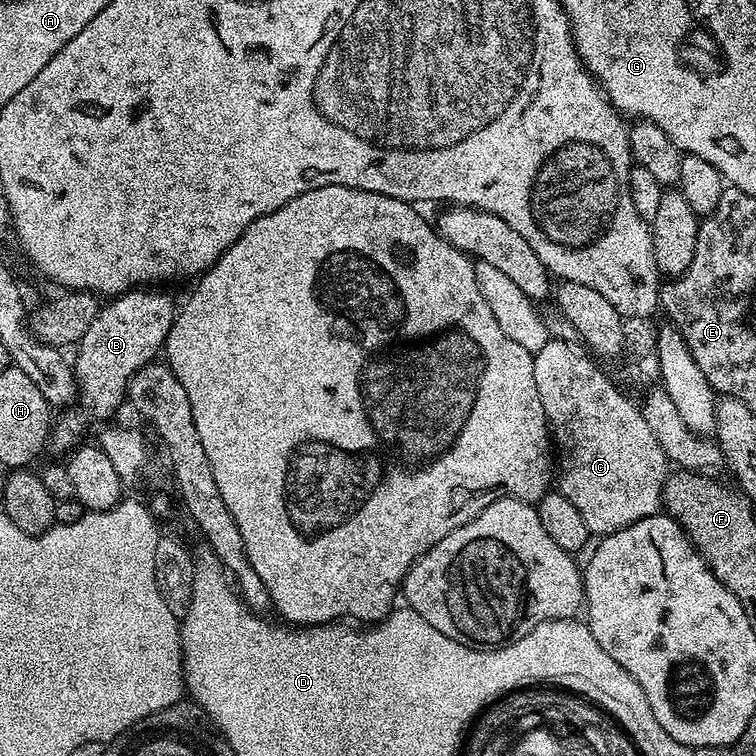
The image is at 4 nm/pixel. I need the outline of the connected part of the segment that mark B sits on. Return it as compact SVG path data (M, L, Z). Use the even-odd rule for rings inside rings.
M132 289L113 297L90 322L89 329L76 346L76 358L74 356L72 360L78 404L81 404L85 413L65 411L65 416L53 423L50 429L50 448L54 451L71 453L85 439L84 427L88 424L88 416L104 420L100 422L111 421L122 402L125 403L132 376L161 353L178 308L174 306L173 298L160 290Z

